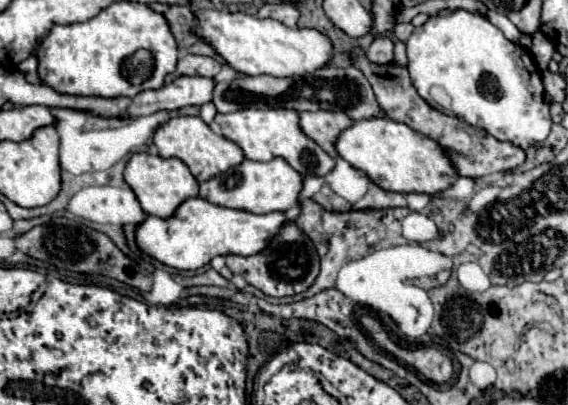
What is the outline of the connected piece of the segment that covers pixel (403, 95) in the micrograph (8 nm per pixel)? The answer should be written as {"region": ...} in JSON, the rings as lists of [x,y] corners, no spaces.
{"region":[[[354,49],[352,55],[354,55],[354,65],[368,77],[380,107],[386,111],[386,117],[390,117],[392,121],[404,123],[418,133],[434,137],[442,145],[442,149],[450,153],[452,163],[454,163],[454,167],[458,169],[460,175],[464,175],[464,177],[486,177],[486,175],[492,175],[492,173],[498,173],[498,171],[516,169],[518,165],[524,163],[526,153],[524,153],[524,149],[514,147],[514,143],[498,141],[488,131],[482,131],[480,127],[468,125],[466,121],[462,121],[458,117],[448,117],[448,115],[436,111],[434,107],[430,107],[416,93],[406,67],[400,67],[396,63],[374,65],[366,59],[366,55],[360,53],[360,49]]]}

